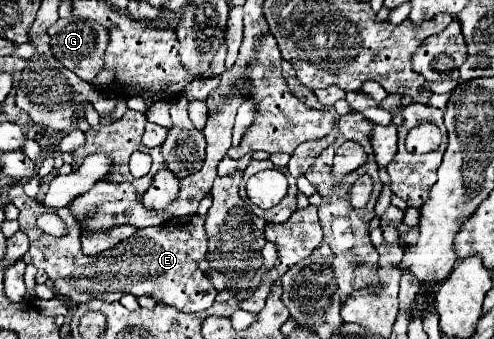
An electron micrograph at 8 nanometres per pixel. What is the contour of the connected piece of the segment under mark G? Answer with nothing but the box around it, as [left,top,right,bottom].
[46,17,110,81]

